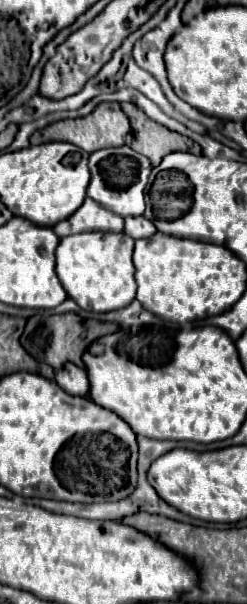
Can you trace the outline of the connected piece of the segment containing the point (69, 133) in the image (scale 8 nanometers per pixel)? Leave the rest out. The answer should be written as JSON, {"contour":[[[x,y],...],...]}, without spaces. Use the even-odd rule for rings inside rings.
{"contour":[[[100,103],[90,115],[80,117],[80,119],[64,119],[58,123],[52,123],[44,129],[35,131],[30,137],[31,145],[40,145],[52,141],[66,141],[72,145],[78,145],[80,149],[94,153],[96,149],[106,149],[106,147],[120,147],[124,145],[124,137],[130,133],[130,123],[128,117],[122,113],[120,103]]]}

